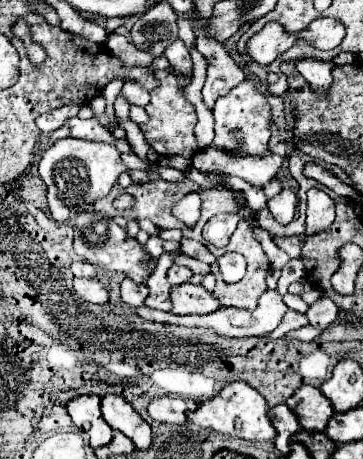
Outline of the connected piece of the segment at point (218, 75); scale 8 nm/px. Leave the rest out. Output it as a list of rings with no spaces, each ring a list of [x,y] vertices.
[[[192,20],[192,30],[196,34],[196,48],[210,62],[202,96],[204,96],[204,104],[212,108],[222,94],[232,90],[234,84],[240,84],[246,76],[244,70],[230,58],[226,48],[218,40],[206,36],[200,20]]]

